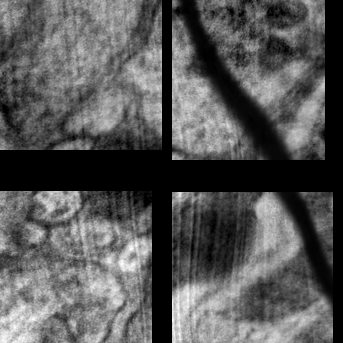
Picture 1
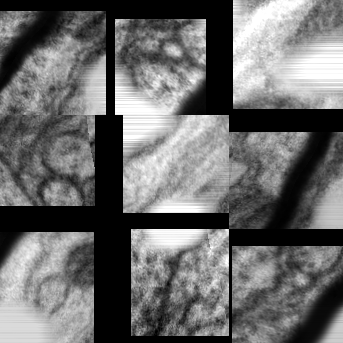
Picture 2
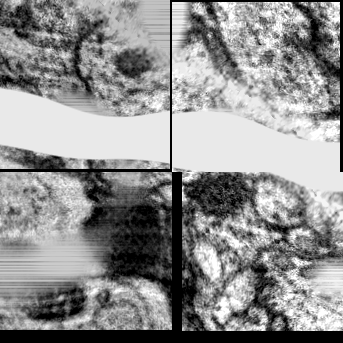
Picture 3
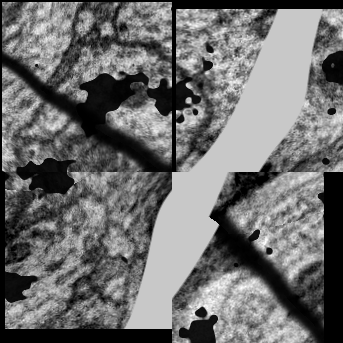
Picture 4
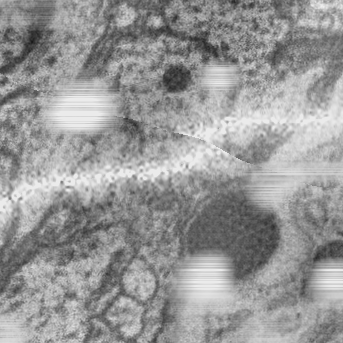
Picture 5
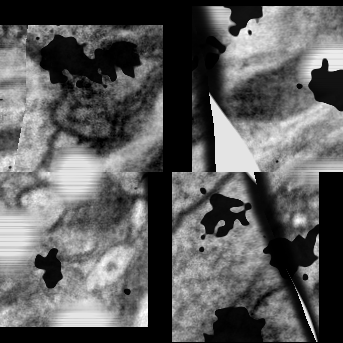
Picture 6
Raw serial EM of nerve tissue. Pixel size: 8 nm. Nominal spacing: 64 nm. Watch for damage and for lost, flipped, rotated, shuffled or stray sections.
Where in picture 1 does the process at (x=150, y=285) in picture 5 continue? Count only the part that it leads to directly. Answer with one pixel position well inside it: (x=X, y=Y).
(x=83, y=284)

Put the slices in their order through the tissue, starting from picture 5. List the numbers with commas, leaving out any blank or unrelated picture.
5, 4, 3, 1, 6, 2

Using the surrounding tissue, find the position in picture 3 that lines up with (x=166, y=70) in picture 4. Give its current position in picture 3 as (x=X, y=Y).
(x=100, y=36)

